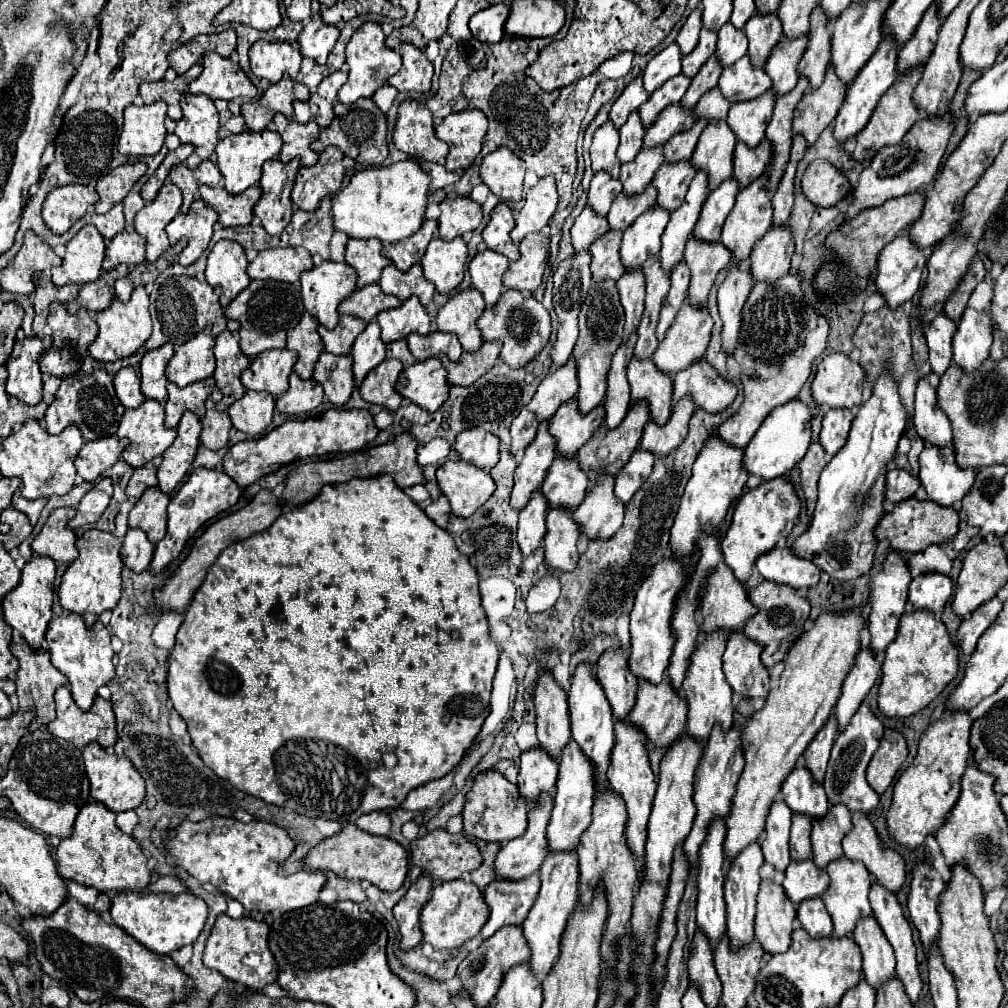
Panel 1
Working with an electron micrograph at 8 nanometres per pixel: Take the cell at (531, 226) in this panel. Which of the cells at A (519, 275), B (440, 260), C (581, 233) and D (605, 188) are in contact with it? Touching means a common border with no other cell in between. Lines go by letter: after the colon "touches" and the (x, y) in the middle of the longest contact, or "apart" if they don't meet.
A: touches (528, 234)
B: apart
C: apart
D: apart

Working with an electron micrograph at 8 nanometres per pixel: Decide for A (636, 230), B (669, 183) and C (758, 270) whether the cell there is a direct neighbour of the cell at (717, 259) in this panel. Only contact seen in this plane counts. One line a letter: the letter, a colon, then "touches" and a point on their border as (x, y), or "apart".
A: apart
B: apart
C: apart

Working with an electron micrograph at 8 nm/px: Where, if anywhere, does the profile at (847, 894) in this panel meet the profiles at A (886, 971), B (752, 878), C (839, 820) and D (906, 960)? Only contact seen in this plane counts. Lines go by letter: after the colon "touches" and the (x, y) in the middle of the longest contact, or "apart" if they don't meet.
A: touches (860, 919)
B: apart
C: touches (833, 860)
D: touches (868, 897)

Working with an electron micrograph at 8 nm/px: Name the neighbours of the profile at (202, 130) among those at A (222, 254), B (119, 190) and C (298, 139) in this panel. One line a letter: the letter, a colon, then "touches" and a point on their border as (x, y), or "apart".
A: apart
B: apart
C: apart

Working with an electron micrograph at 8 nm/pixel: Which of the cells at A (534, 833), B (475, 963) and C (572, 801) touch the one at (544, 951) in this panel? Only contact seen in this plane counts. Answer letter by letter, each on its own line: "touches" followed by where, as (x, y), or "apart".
A: touches (542, 861)
B: touches (527, 943)
C: touches (561, 850)

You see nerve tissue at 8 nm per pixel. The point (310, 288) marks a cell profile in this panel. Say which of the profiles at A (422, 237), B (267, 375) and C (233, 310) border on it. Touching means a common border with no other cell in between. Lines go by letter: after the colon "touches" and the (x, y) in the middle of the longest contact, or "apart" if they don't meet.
A: apart
B: apart
C: touches (301, 298)

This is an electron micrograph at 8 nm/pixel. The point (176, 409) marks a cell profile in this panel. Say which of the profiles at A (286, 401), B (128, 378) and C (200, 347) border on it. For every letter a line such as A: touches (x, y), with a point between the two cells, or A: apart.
A: apart
B: apart
C: touches (190, 383)

